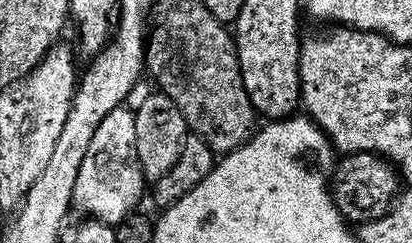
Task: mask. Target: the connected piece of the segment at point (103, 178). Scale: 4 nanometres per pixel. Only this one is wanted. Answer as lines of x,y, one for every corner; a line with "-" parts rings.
120,105
111,110
95,130
87,155
79,165
72,206
81,210
82,216
116,225
136,208
133,206
140,201
145,186
147,180
141,172
135,149
135,117
129,108

